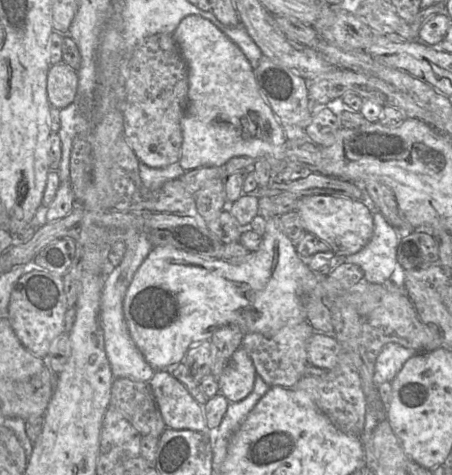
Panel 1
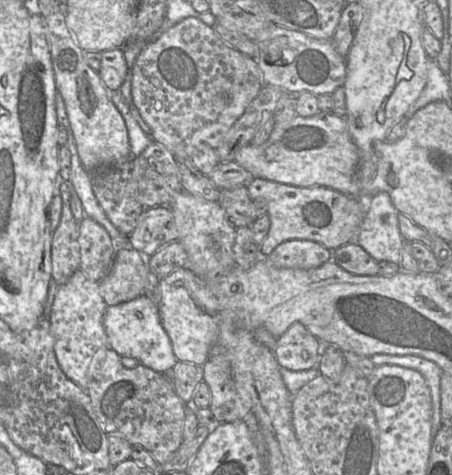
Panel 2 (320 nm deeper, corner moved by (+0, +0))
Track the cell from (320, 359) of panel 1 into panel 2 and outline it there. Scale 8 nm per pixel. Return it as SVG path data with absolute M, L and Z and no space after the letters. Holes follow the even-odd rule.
M300 322L276 338L274 354L280 367L301 371L318 368L323 343Z

